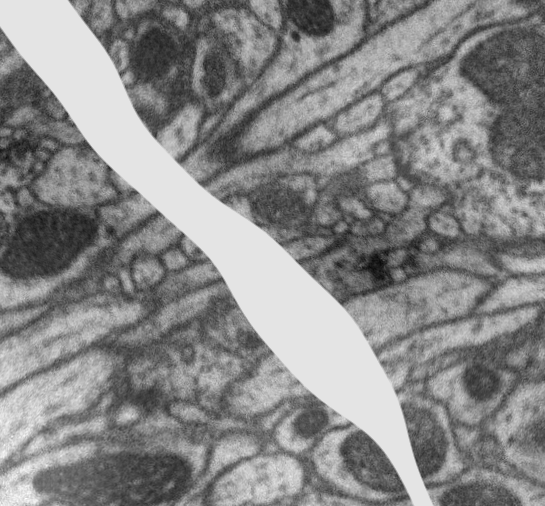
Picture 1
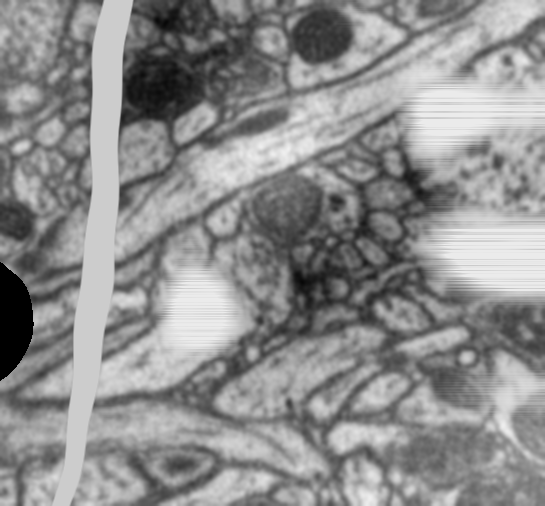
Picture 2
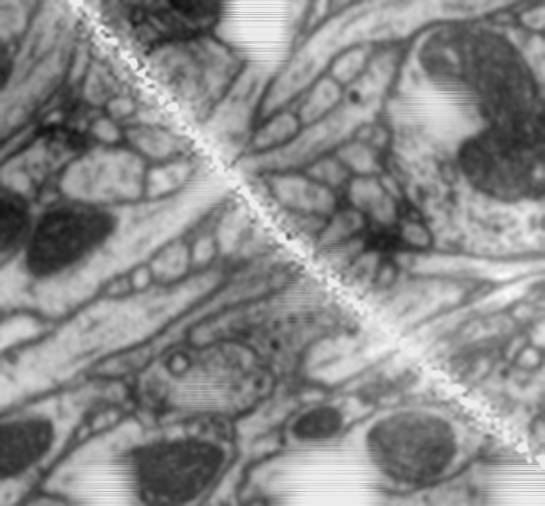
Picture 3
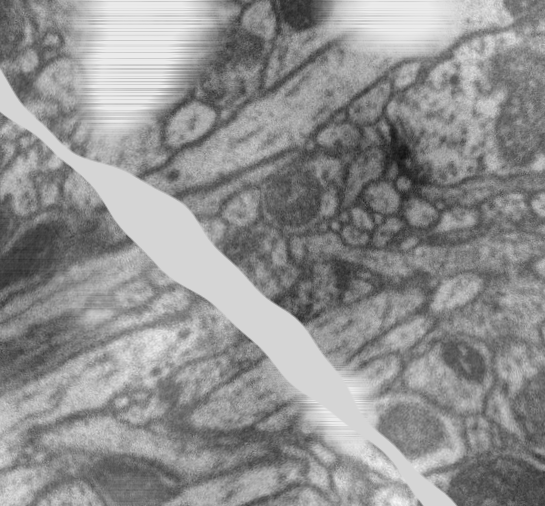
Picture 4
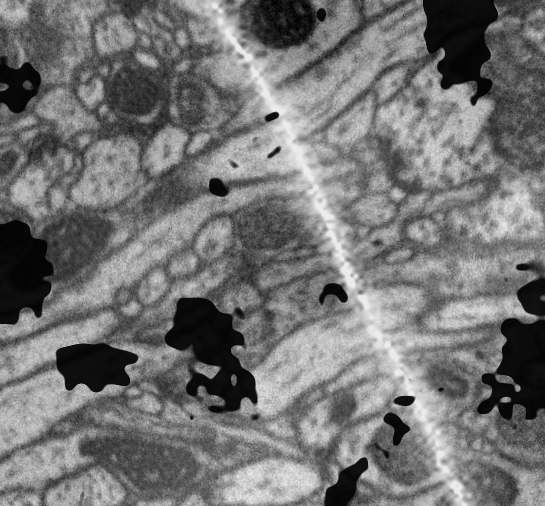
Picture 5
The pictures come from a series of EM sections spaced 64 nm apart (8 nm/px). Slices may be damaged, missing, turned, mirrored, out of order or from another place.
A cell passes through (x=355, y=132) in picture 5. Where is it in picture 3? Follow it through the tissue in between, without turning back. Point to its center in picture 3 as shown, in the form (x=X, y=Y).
(x=324, y=95)

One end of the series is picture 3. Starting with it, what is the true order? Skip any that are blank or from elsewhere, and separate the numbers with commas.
3, 1, 5, 4, 2

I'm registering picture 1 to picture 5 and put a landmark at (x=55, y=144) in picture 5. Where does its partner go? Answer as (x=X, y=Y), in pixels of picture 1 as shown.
(x=21, y=152)

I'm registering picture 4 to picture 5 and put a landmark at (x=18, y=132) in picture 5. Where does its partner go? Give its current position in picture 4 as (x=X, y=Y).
(x=3, y=124)

